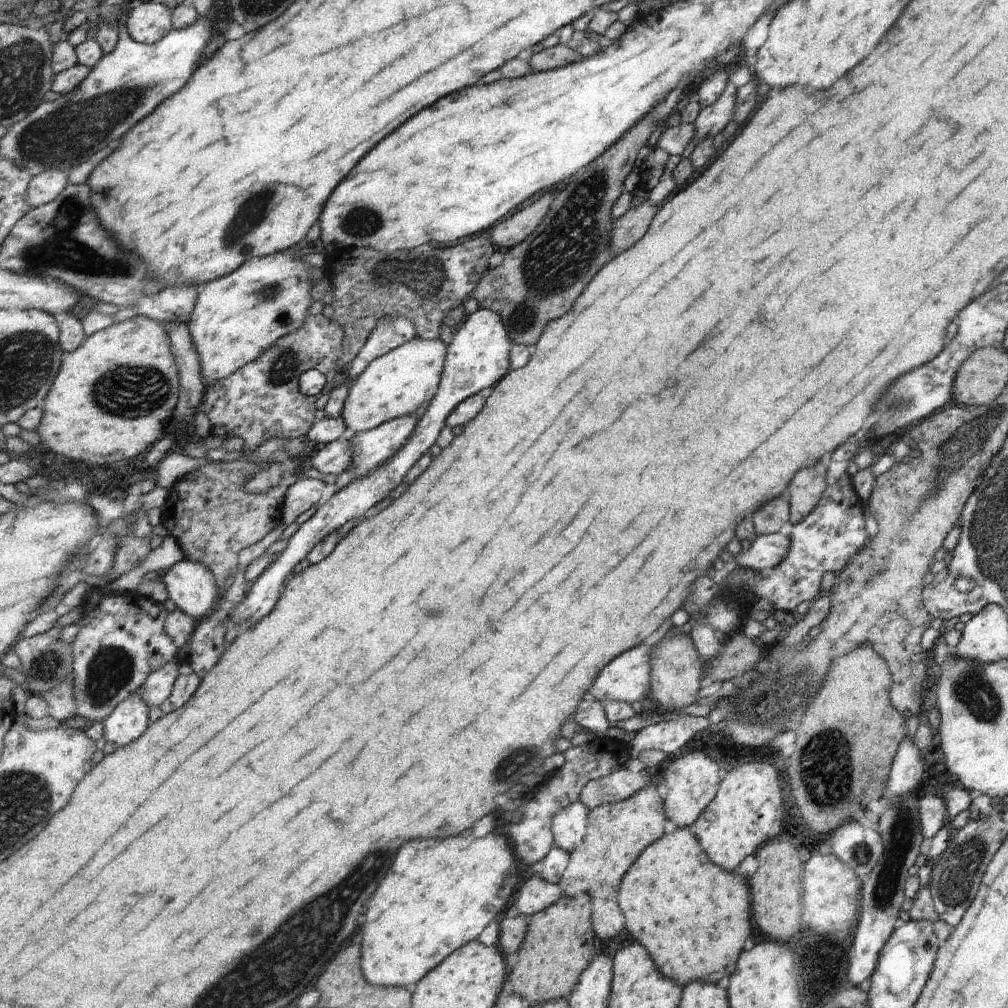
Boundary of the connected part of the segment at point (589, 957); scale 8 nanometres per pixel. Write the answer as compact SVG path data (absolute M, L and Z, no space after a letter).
M589 896L565 897L557 904L550 906L547 910L536 915L526 917L529 932L525 942L518 952L518 961L511 969L508 976L512 984L512 990L515 995L523 997L531 1007L542 1005L549 1001L569 998L578 983L579 977L586 971L591 961L596 957L595 954L595 936L596 932L592 923L594 915L594 904Z

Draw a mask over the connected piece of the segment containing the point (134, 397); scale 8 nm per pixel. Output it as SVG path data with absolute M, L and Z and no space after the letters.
M138 314L132 319L127 319L120 323L112 323L111 326L97 331L89 336L77 350L66 354L58 378L55 379L50 394L44 400L42 423L39 430L35 432L40 435L41 443L49 450L50 455L61 454L73 461L101 462L103 464L105 461L111 462L115 459L137 458L139 454L148 452L153 444L164 437L163 429L174 418L181 390L179 367L172 351L171 339L166 324L153 320L147 315Z

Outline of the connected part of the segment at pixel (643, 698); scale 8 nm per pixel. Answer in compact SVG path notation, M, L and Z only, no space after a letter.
M653 638L649 644L645 642L613 660L595 682L591 690L593 696L601 702L611 700L633 704L639 701L646 704L652 693L651 650L656 641Z

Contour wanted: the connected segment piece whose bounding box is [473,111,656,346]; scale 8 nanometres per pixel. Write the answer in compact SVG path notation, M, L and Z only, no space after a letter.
M651 111L613 147L573 175L571 184L557 194L547 220L543 220L523 244L504 251L503 262L489 269L479 281L474 299L480 308L491 309L502 316L515 343L537 344L545 326L565 316L599 270L613 260L611 239L615 218L612 210L624 193L623 182L637 165L641 148L655 132L653 120L655 112Z

